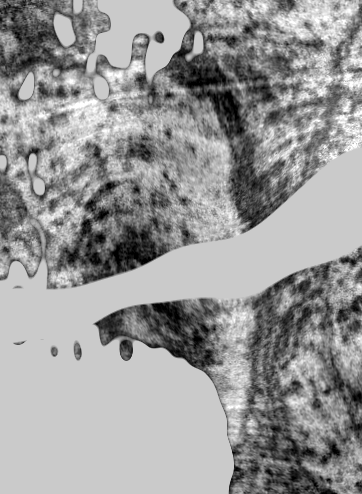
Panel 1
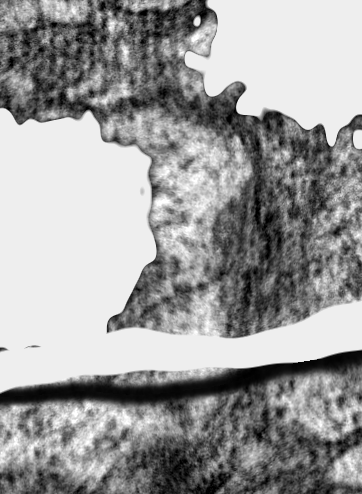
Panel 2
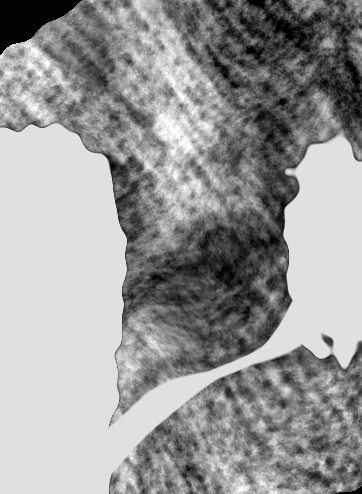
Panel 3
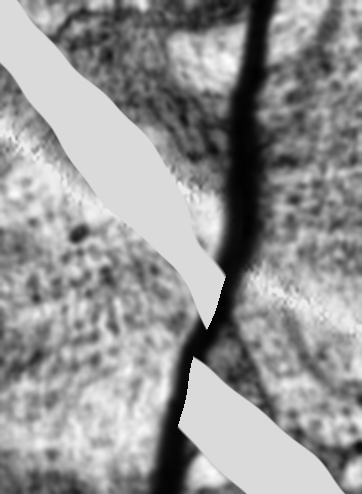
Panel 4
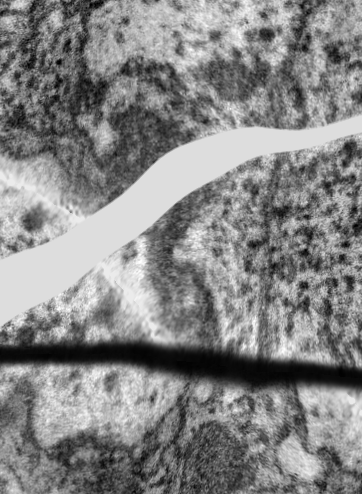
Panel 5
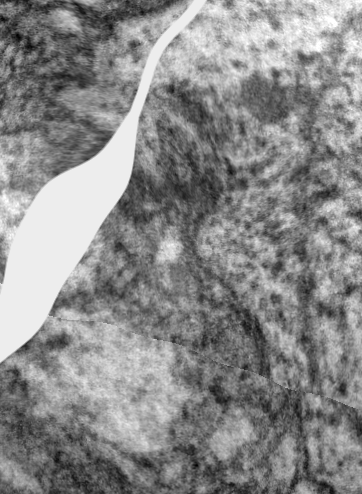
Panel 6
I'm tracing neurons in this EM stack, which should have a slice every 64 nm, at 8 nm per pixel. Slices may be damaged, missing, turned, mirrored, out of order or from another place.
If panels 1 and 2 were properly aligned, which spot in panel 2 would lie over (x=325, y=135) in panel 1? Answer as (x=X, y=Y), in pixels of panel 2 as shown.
(x=329, y=173)

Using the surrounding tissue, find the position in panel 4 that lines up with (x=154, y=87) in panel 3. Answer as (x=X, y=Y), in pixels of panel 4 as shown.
(x=60, y=209)

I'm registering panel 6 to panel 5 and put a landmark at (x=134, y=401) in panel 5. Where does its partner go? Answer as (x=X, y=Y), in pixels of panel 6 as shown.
(x=128, y=429)

